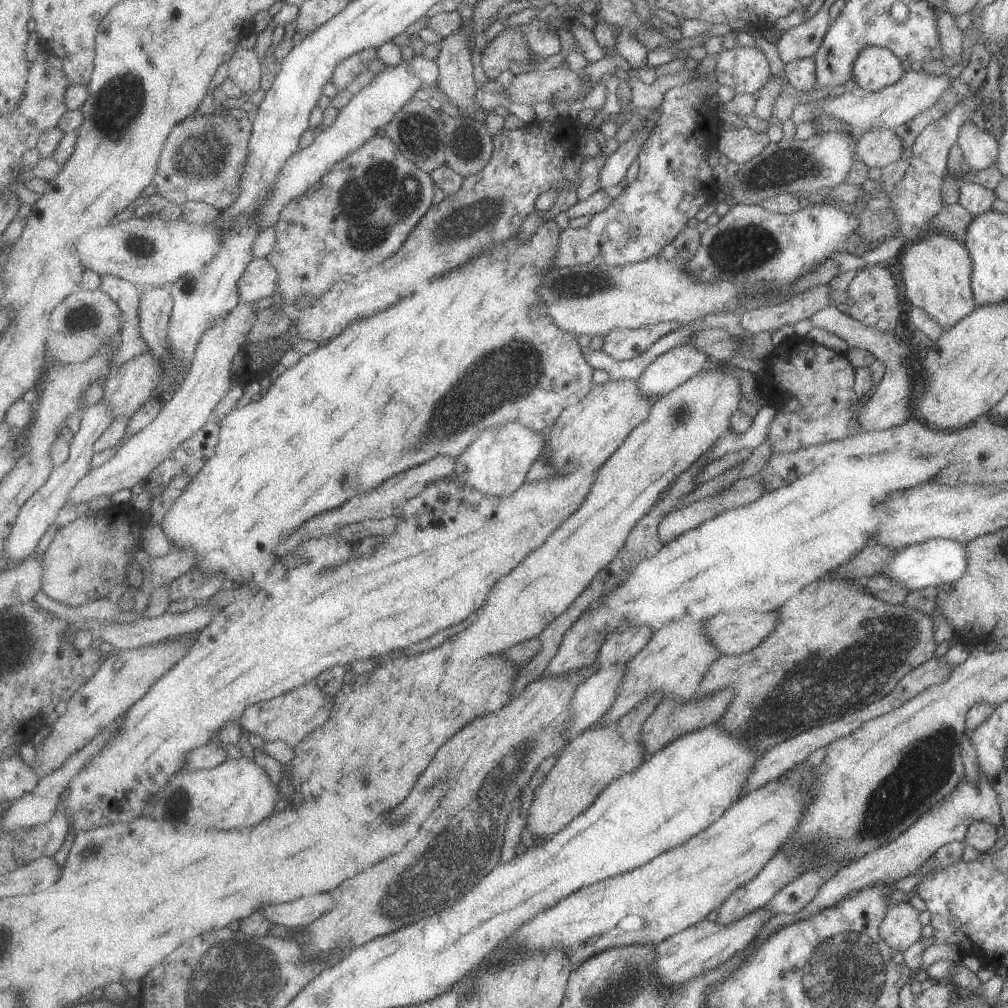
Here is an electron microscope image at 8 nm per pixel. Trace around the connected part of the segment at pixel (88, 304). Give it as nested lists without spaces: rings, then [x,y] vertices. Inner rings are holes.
[[[99,288],[94,291],[79,289],[70,295],[54,312],[52,330],[48,337],[48,350],[55,360],[65,365],[75,365],[93,359],[104,347],[118,348],[122,344],[124,313],[120,305],[111,296]]]

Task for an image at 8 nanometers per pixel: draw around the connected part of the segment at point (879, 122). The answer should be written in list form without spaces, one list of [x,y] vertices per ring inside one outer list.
[[[918,66],[905,70],[903,76],[894,84],[878,89],[876,92],[866,92],[861,88],[854,88],[851,92],[843,92],[841,96],[830,96],[828,99],[817,100],[815,116],[829,115],[836,120],[845,122],[853,131],[871,131],[872,129],[891,129],[912,120],[917,114],[928,110],[942,97],[950,86],[947,76],[933,76],[927,74]]]

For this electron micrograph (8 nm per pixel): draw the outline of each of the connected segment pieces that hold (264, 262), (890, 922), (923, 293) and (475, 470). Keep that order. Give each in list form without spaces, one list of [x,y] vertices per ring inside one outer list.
[[[266,257],[254,259],[240,279],[240,303],[273,297],[278,288],[279,274]]]
[[[909,903],[890,904],[879,923],[879,934],[889,948],[903,952],[921,937],[918,911]]]
[[[937,230],[924,231],[916,240],[907,243],[899,255],[899,271],[907,300],[929,314],[943,331],[976,307],[970,287],[971,269],[969,252],[961,239]]]
[[[519,420],[489,428],[479,434],[458,458],[457,480],[461,480],[465,486],[475,488],[477,492],[489,498],[511,496],[528,480],[529,471],[535,460],[543,453],[545,446],[544,434],[521,424]]]

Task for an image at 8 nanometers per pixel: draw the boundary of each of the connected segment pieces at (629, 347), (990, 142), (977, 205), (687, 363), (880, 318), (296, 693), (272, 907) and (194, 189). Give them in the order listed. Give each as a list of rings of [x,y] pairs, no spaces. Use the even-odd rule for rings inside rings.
[[[669,321],[636,329],[616,329],[602,336],[604,343],[601,350],[616,361],[632,359],[645,352],[663,335],[681,326],[683,326],[681,322]]]
[[[968,121],[961,126],[956,143],[963,153],[963,163],[969,170],[984,170],[996,165],[998,142]]]
[[[956,179],[958,201],[956,202],[973,217],[990,210],[992,203],[997,199],[993,190],[971,183],[966,179]]]
[[[685,343],[657,356],[643,370],[641,376],[636,378],[639,382],[637,386],[647,398],[658,398],[697,373],[708,371],[715,365],[715,361],[707,354]]]
[[[865,265],[855,273],[855,278],[844,291],[846,293],[844,304],[847,305],[848,315],[861,322],[863,326],[877,328],[879,332],[892,332],[903,328],[903,314],[899,311],[895,282],[884,265]]]
[[[309,682],[307,686],[301,686],[288,694],[249,706],[245,712],[245,718],[241,718],[241,726],[251,734],[263,736],[266,742],[282,740],[294,749],[306,735],[315,732],[329,720],[334,704],[333,698],[335,696],[323,692],[321,686],[317,686],[315,682]]]
[[[315,894],[311,898],[293,900],[287,904],[267,904],[262,908],[262,912],[269,916],[269,920],[275,922],[275,925],[305,928],[327,912],[331,912],[333,908],[335,908],[333,894]]]
[[[195,112],[189,120],[179,122],[165,142],[161,160],[159,160],[159,171],[153,182],[157,192],[169,202],[181,206],[187,201],[202,201],[205,204],[214,205],[220,212],[227,211],[242,194],[241,178],[247,168],[253,130],[254,123],[251,119],[235,119],[230,115],[224,115],[218,119],[207,114],[197,116]]]

